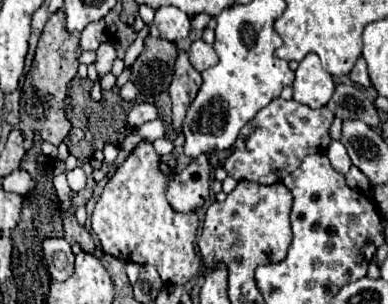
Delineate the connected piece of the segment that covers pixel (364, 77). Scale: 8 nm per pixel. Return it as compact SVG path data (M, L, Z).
M363 57L357 61L357 65L353 67L353 71L349 73L349 79L351 79L353 83L357 83L357 85L371 87L371 81L369 81L369 75L367 75L367 63L365 63Z

